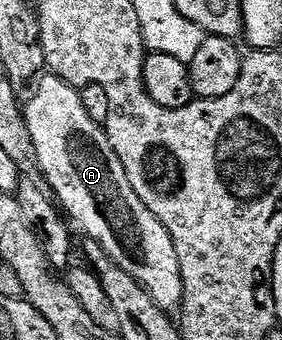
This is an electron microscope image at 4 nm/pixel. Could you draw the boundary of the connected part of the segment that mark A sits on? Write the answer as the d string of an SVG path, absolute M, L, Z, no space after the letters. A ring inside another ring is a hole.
M42 75L37 78L34 87L34 94L25 98L24 112L26 126L32 135L34 160L37 168L42 168L42 173L46 176L45 184L49 192L56 198L65 216L71 222L74 220L86 232L85 236L89 240L100 243L106 254L117 265L124 267L124 271L128 271L128 275L132 275L132 279L136 279L136 283L140 283L140 287L144 287L144 291L148 291L152 299L156 299L160 308L167 311L177 310L182 304L182 276L172 235L164 227L164 223L160 223L160 219L156 219L156 215L152 215L152 211L148 211L148 207L140 203L140 195L132 191L132 183L128 183L124 163L120 163L116 151L112 151L112 143L105 128L98 125L96 119L89 117L88 111L84 111L81 92L64 79Z

